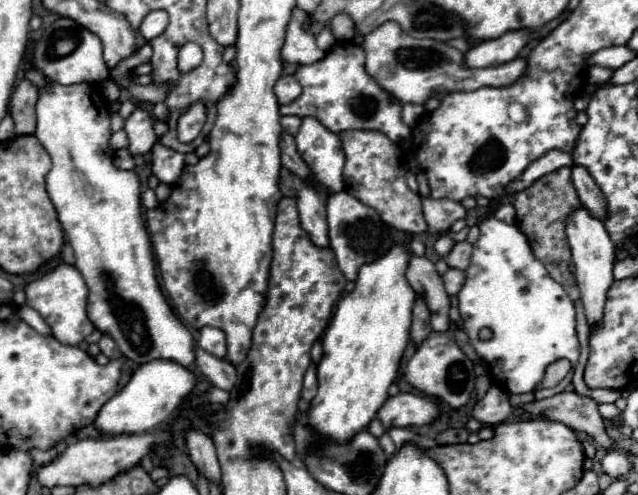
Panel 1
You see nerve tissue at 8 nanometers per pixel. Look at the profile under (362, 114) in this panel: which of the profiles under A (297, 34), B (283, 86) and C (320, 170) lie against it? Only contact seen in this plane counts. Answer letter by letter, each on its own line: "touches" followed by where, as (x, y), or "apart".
A: touches (313, 62)
B: touches (297, 96)
C: touches (321, 122)

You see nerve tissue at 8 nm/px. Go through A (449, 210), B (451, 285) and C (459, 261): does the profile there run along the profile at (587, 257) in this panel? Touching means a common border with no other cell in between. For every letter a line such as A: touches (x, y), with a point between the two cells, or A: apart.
A: apart
B: apart
C: apart

